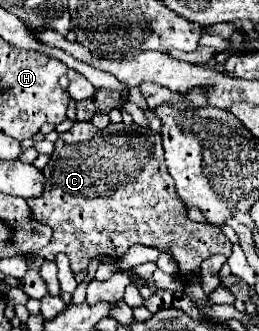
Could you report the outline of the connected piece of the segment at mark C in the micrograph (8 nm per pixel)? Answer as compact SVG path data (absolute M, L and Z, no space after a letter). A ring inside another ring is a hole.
M75 121L75 125L55 141L55 151L51 153L51 161L43 169L43 175L47 187L39 199L29 199L29 207L37 221L53 227L53 239L33 255L53 261L57 253L65 253L71 261L73 273L85 271L95 255L119 259L135 243L169 253L183 277L193 277L199 271L199 265L211 255L231 253L233 245L219 227L189 219L187 209L175 191L175 181L165 167L161 135L153 133L149 127L137 123L127 125L121 121L109 123L105 129L95 129L91 121Z

